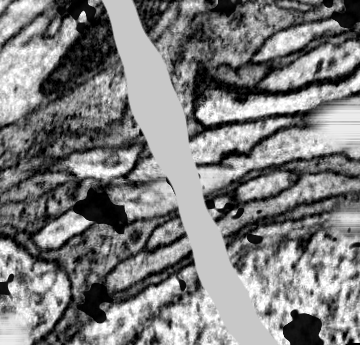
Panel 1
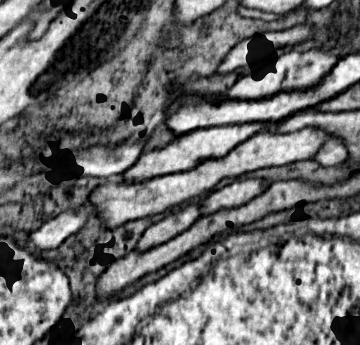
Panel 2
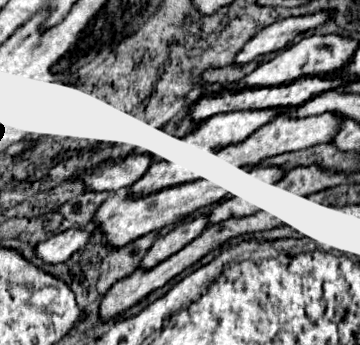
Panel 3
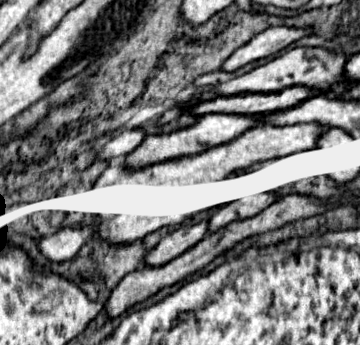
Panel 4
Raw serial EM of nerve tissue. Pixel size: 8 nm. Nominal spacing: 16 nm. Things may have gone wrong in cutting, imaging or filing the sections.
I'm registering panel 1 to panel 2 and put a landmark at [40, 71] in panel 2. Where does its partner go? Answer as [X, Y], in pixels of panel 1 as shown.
[52, 70]

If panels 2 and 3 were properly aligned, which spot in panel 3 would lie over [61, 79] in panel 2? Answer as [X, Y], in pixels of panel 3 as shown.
[83, 58]

